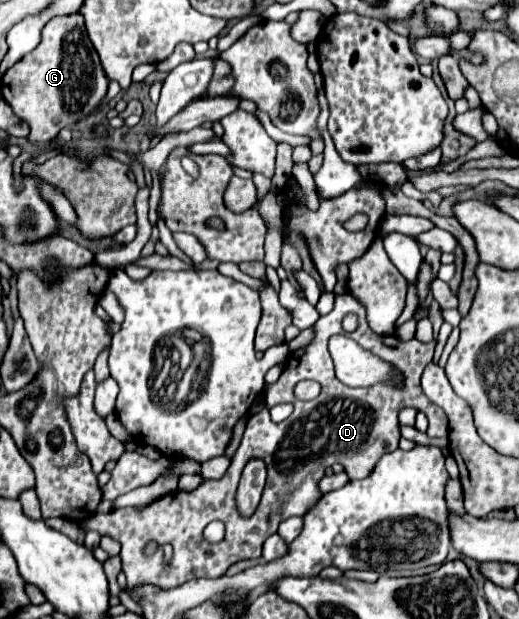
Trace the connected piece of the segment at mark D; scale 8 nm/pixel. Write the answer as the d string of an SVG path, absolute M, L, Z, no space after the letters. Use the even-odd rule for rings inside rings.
M347 292L347 294L343 294L343 296L335 296L335 308L327 314L327 316L321 316L315 324L313 324L313 328L315 328L315 336L313 336L313 340L305 346L305 348L301 348L301 350L295 350L295 352L291 352L289 354L289 358L287 358L287 362L285 362L285 368L283 368L283 374L279 376L279 380L275 382L275 384L265 384L265 388L263 388L263 400L265 400L265 408L261 410L261 412L257 412L257 414L253 414L251 418L249 418L249 422L247 422L247 428L245 428L245 434L243 434L243 440L241 440L241 444L239 444L239 448L237 448L237 452L235 452L235 456L233 456L233 460L231 460L231 466L229 466L229 470L227 470L227 474L221 478L221 480L205 480L205 484L203 486L199 486L197 490L193 490L193 492L173 492L173 494L167 494L167 496L163 496L163 498L159 498L159 500L155 500L155 502L151 502L149 506L145 506L143 510L137 510L137 508L121 508L121 510L113 510L113 512L109 512L109 514L95 514L93 518L87 518L85 522L81 522L81 528L83 530L97 530L101 536L111 536L111 538L115 538L115 540L119 540L121 542L121 552L119 552L119 556L121 556L121 562L123 562L123 572L125 572L125 576L127 576L127 588L129 590L133 590L133 588L137 588L137 586L145 586L145 584L153 584L153 586L157 586L157 588L163 588L163 590L171 590L171 588L175 588L175 586L181 586L181 584L185 584L185 582L189 582L191 578L219 578L219 576L223 576L225 572L227 572L227 568L231 566L231 564L235 564L235 562L239 562L239 560L247 560L247 558L261 558L261 548L263 548L263 542L277 530L277 526L285 520L285 518L289 518L289 516L305 516L307 512L309 512L309 508L313 508L315 504L317 504L317 500L321 498L321 492L317 490L317 482L323 478L323 474L325 474L325 468L327 466L333 466L335 462L341 462L343 466L345 466L345 472L349 474L349 478L365 478L365 476L369 476L371 472L373 472L373 468L375 468L375 464L379 462L379 458L383 456L383 454L387 454L387 452L393 452L393 450L397 450L397 446L399 446L399 438L401 438L401 434L399 434L399 420L397 420L397 414L399 414L399 410L401 408L405 408L405 406L413 406L415 410L419 410L419 412L425 412L425 416L429 418L429 436L431 438L443 438L443 436L447 436L447 416L445 416L445 412L441 412L441 408L437 408L437 404L433 404L429 398L425 398L425 394L423 394L423 390L421 390L421 374L423 374L423 368L429 364L429 360L433 360L433 350L435 350L435 342L429 342L429 344L423 344L423 342L419 342L419 340L409 340L409 342L403 342L403 340L399 340L397 336L375 336L375 332L369 332L369 324L367 324L367 320L365 320L365 308L363 308L363 304L351 294L351 292ZM347 312L355 312L357 316L359 316L359 328L355 330L355 332L351 332L351 334L347 334L347 332L343 332L343 328L341 328L341 320L343 320L343 316L347 314ZM333 334L347 334L347 336L353 336L353 340L357 340L357 344L361 344L365 350L369 350L369 352L373 352L375 356L379 356L381 360L385 360L385 362L389 362L389 364L393 364L393 368L403 376L403 384L401 386L397 386L395 382L379 382L379 384L373 384L373 386L369 386L369 388L351 388L351 386L345 386L345 384L341 384L339 380L337 380L337 376L335 376L335 370L333 370L333 360L331 360L331 356L329 356L329 350L327 350L327 340L333 336ZM297 380L317 380L319 384L321 384L321 394L315 398L315 400L311 400L311 402L303 402L303 400L297 400L295 398L295 394L293 394L293 388L295 388L295 384L297 384ZM281 402L291 402L293 406L295 406L295 410L293 410L293 414L285 420L285 422L281 422L281 424L275 424L271 418L269 418L269 410L275 406L275 404L281 404ZM251 458L261 458L265 464L267 464L267 484L265 484L265 490L263 490L263 498L261 498L261 502L259 502L259 506L257 506L257 510L249 516L249 518L243 518L241 514L239 514L239 510L237 510L237 504L235 504L235 494L237 494L237 484L239 484L239 478L241 478L241 472L243 472L243 468L245 468L245 464L251 460ZM213 520L221 520L223 524L225 524L225 536L223 536L223 540L221 542L217 542L217 544L209 544L209 542L205 542L205 538L203 538L203 530L205 530L205 526L209 524L209 522L213 522ZM149 542L155 542L157 544L157 550L151 554L151 556L147 556L145 554L145 546L149 544ZM165 544L171 544L173 546L173 560L171 560L171 564L163 564L163 548L161 546L165 546Z

